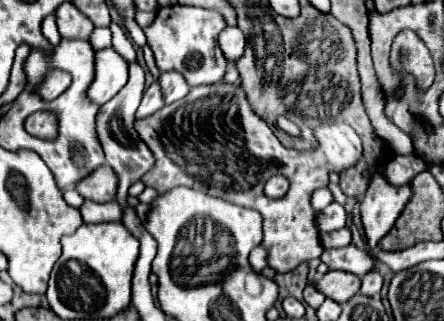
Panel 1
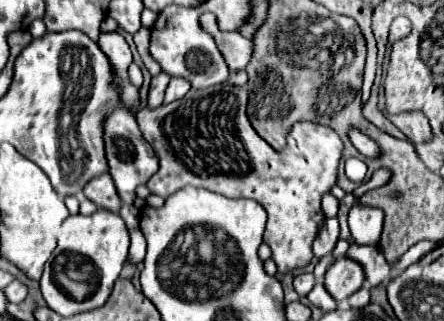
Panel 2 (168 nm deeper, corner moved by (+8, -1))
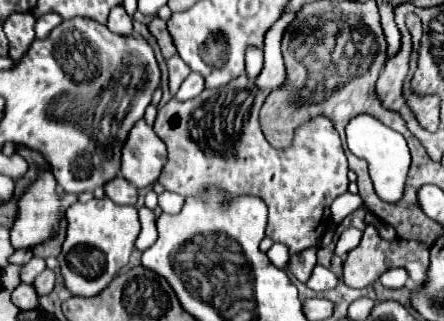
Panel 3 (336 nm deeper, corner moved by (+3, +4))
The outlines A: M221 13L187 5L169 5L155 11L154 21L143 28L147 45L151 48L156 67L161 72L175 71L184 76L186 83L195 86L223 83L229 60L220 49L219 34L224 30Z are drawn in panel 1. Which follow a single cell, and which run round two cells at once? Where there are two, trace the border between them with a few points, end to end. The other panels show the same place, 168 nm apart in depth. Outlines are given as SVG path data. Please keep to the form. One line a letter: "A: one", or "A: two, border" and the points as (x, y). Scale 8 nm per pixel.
A: one

